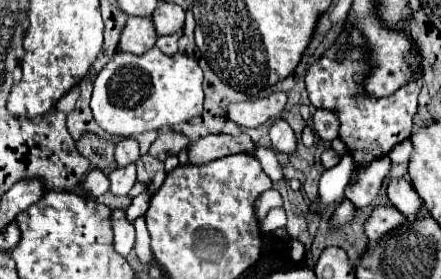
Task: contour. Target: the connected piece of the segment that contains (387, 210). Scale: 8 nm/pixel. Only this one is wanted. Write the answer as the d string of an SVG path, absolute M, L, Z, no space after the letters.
M378 207L366 221L366 235L368 235L368 239L376 241L376 239L384 237L384 233L390 233L392 229L400 227L404 221L406 221L406 217L400 215L394 207Z

